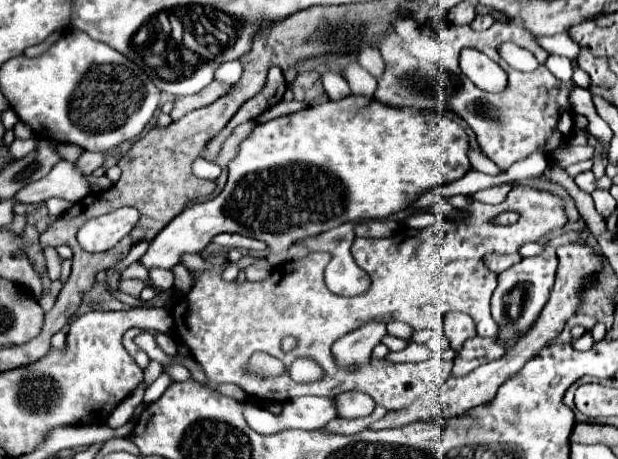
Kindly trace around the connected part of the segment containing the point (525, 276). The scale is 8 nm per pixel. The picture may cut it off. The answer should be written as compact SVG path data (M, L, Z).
M570 231L560 237L554 237L546 243L546 249L542 255L524 257L520 263L516 263L510 269L500 273L498 287L492 295L492 315L500 325L500 335L498 335L500 341L504 341L506 345L514 343L518 339L518 335L528 331L530 323L534 323L534 319L538 319L538 311L542 311L542 307L546 305L550 287L554 285L554 271L558 267L558 259L554 259L554 251L556 251L556 247L569 244L578 236L579 232Z

